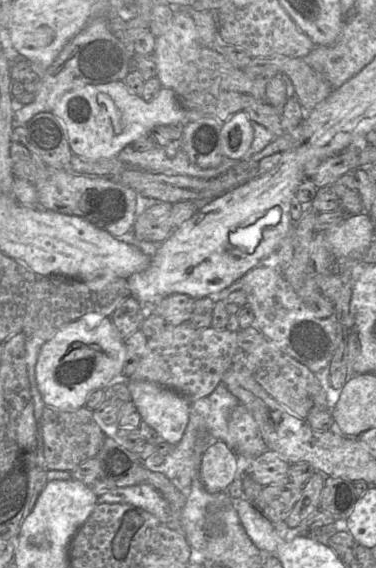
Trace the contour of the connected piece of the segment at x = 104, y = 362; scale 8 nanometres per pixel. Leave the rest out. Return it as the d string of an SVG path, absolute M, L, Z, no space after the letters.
M103 318L97 324L90 322L79 319L67 324L40 349L35 377L38 390L48 407L62 411L82 408L93 391L104 390L114 378L123 375L126 348L110 318Z

